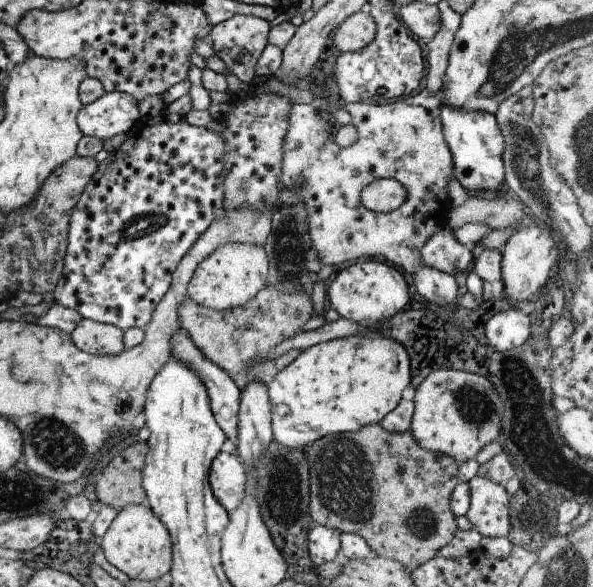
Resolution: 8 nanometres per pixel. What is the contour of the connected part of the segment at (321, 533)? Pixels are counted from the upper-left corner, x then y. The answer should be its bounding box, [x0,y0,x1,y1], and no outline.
[308,524,340,567]

